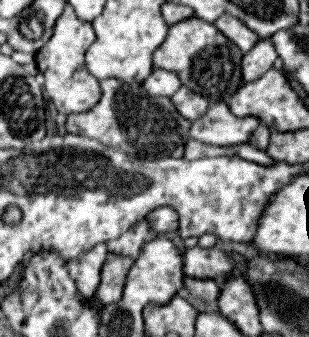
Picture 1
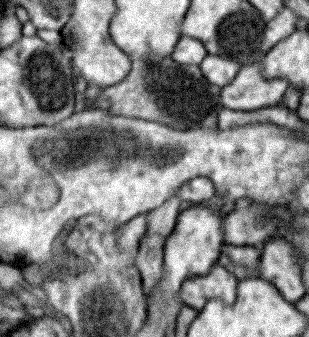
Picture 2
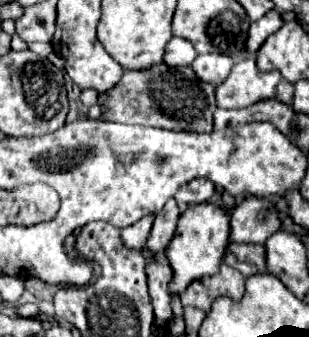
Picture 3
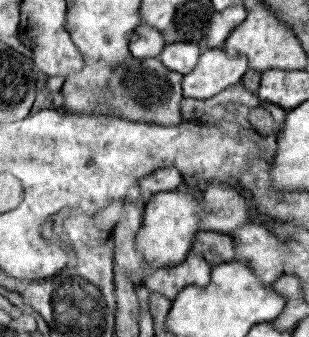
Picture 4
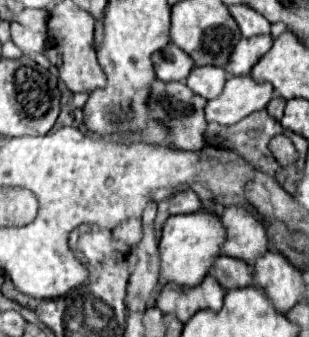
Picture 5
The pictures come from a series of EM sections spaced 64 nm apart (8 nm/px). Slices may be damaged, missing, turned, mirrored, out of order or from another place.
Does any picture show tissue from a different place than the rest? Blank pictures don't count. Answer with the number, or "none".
none

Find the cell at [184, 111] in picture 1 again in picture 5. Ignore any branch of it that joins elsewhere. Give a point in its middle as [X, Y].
[207, 81]

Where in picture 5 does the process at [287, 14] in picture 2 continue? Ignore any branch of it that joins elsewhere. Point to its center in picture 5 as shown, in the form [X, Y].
[250, 50]

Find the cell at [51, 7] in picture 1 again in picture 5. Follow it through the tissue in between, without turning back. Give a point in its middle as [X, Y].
[24, 39]

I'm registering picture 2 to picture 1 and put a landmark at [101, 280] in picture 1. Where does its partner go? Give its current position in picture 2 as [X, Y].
[139, 253]

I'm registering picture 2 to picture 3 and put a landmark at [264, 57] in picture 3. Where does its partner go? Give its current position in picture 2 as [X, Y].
[274, 61]

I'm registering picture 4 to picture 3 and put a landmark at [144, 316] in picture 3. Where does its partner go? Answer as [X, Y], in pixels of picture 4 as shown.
[109, 306]

